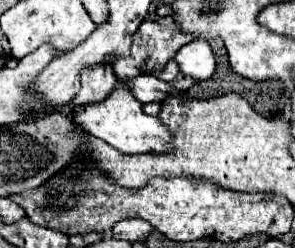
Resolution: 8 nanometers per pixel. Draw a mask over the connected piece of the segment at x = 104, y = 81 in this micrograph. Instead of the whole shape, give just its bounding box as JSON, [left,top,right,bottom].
[59,65,117,123]

